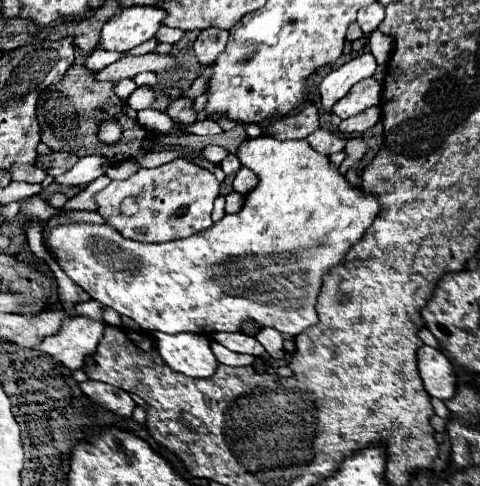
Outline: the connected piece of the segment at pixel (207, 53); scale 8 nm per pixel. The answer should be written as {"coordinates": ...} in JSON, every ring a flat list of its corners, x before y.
{"coordinates":[[210,27,206,31,200,31,194,43,194,55,200,61,200,65,210,65,226,49,226,45,228,45,228,31]]}

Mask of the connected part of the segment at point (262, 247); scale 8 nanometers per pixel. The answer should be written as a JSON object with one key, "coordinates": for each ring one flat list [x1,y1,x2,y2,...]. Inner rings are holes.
{"coordinates":[[260,135,256,139,248,137,240,143,238,151,236,151,240,163,248,169,252,169,258,175,258,185,256,189,252,189,252,193,246,195,244,207,236,213,236,215,224,215,218,223,214,223,210,229,204,229,202,233,196,233,194,237,182,239,182,241,168,241,168,243,138,243,138,241,128,241,124,239,116,229,112,229,110,225,60,225,58,229,52,229,46,237,46,247,54,253,58,265,66,271,66,275,70,275,70,279,80,285,94,301,100,301,102,305,112,307,114,311,118,311,120,315,126,315,130,319,134,319,144,331,164,331,164,333,202,333,202,335,212,335,218,331,242,331,244,323,252,321,260,327,272,327,280,333,286,335,298,335,304,329,316,325,318,315,316,315,316,299,320,295,320,287,322,287,322,277,330,273,330,269,338,263,344,261,346,253,358,245,362,241,362,237,366,235,368,227,376,221,378,213,380,213,380,197,368,191,362,191,360,187,354,187,348,183,348,179,330,163,330,159,318,151,314,151,306,139,298,139,298,141,276,141,268,135],[250,255,258,255,258,257,272,257,272,255,282,255,286,257,286,265,282,271,278,271,276,267,262,267,260,269,260,277,258,279,236,279,236,257,250,257]]}

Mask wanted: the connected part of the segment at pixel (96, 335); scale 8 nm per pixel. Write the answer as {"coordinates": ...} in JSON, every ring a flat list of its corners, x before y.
{"coordinates":[[76,317,72,321,64,321,62,329,46,337,42,345,36,349,44,351,46,355,54,357,68,369,80,369,86,355,92,355,98,347,98,341,104,335,104,323,102,321,90,321,86,317]]}

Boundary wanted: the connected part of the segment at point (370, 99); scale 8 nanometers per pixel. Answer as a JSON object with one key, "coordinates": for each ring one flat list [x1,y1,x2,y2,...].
{"coordinates":[[372,77,358,81,350,93,342,99,344,105,334,105,332,113,336,113,338,117,346,119,352,117,354,113,360,113,364,109,368,109,370,105,376,105,380,101,380,93,382,93,382,83,374,81]]}

